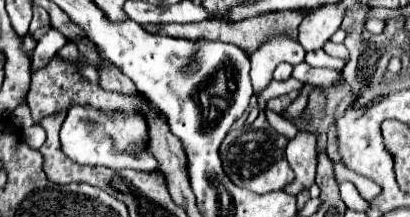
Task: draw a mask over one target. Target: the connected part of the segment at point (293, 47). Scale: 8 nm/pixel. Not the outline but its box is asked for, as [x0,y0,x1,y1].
[250,36,306,94]

